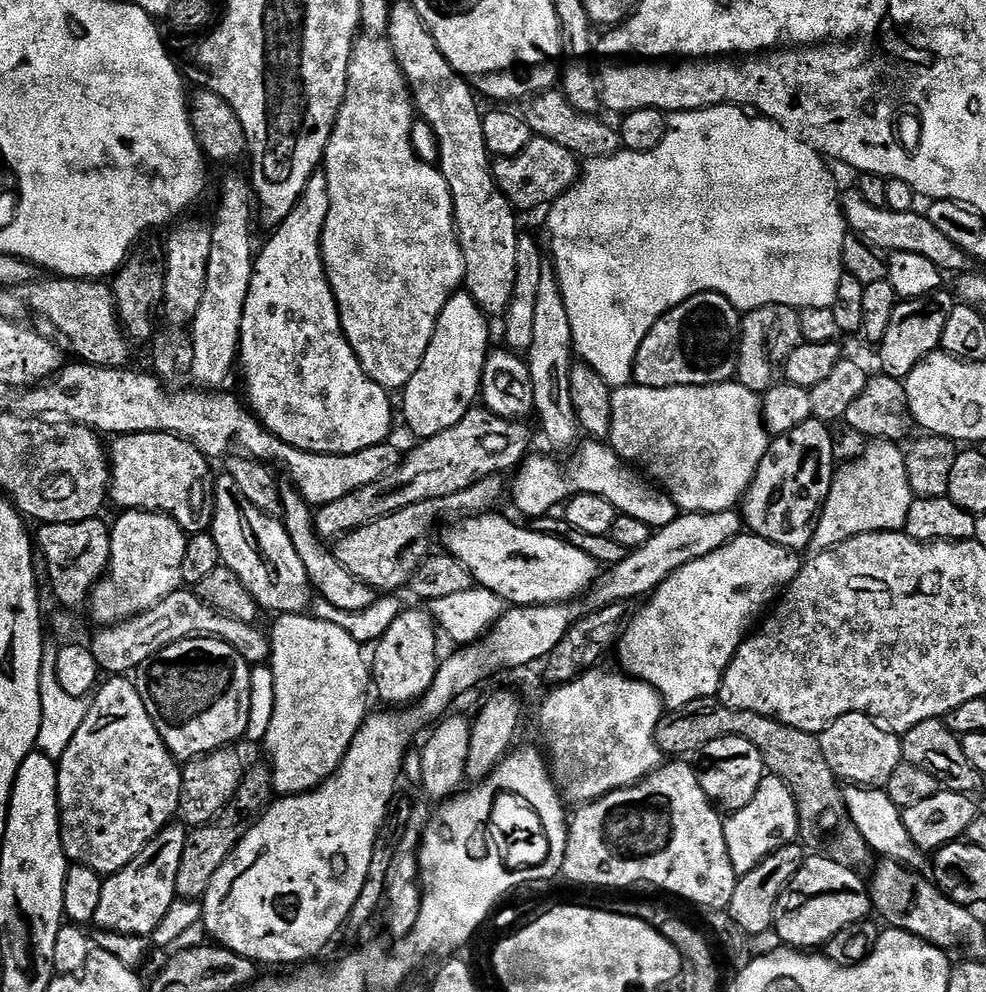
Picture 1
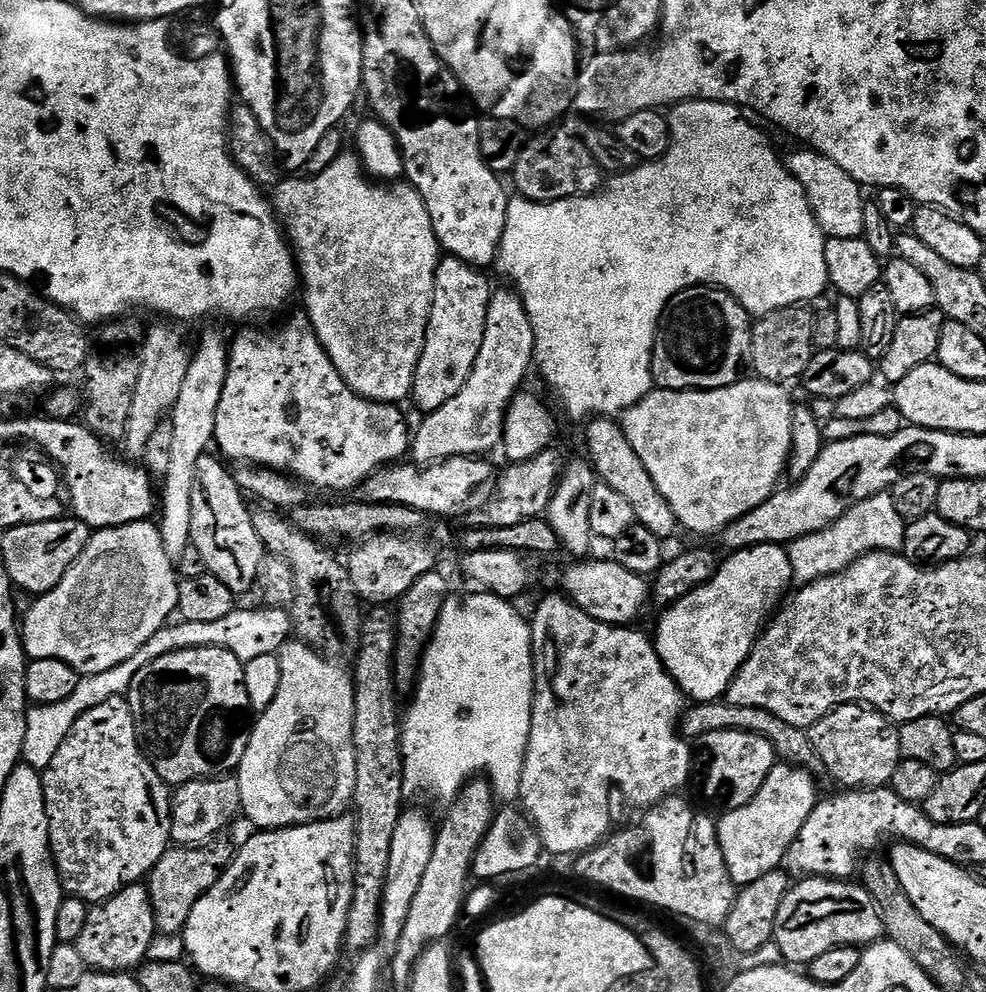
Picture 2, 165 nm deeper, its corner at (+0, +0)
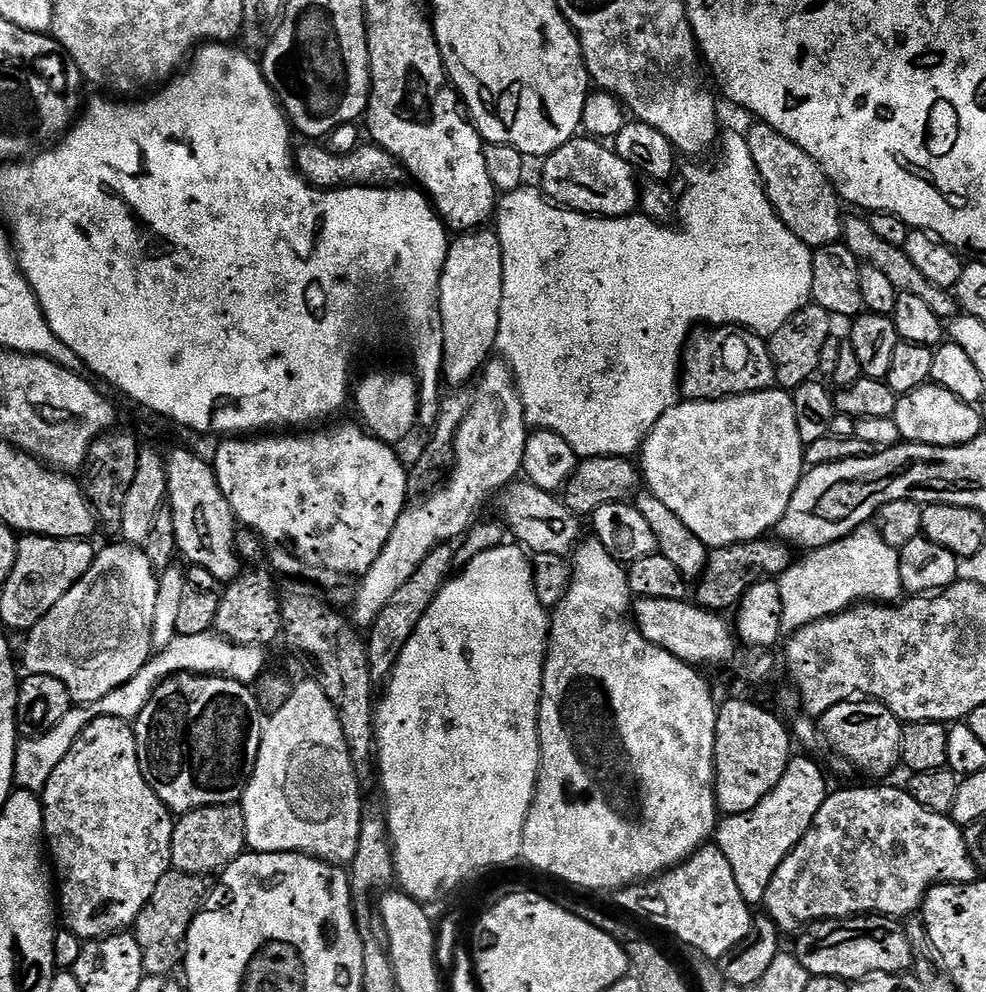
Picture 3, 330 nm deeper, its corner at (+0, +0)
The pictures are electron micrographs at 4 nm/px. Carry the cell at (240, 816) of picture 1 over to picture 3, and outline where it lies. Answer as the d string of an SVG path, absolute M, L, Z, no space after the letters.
M169 870L160 879L158 886L154 886L150 902L146 902L134 925L134 935L138 946L142 946L143 966L147 975L166 976L170 970L181 965L188 931L205 903L203 900L208 892L208 883L205 877Z

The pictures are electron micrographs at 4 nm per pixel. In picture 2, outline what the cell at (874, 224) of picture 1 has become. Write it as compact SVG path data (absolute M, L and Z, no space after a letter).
M809 148L799 149L786 158L788 172L803 186L819 228L827 239L832 238L862 238L865 228L864 203L861 185L850 174L842 170L836 162L820 155Z

